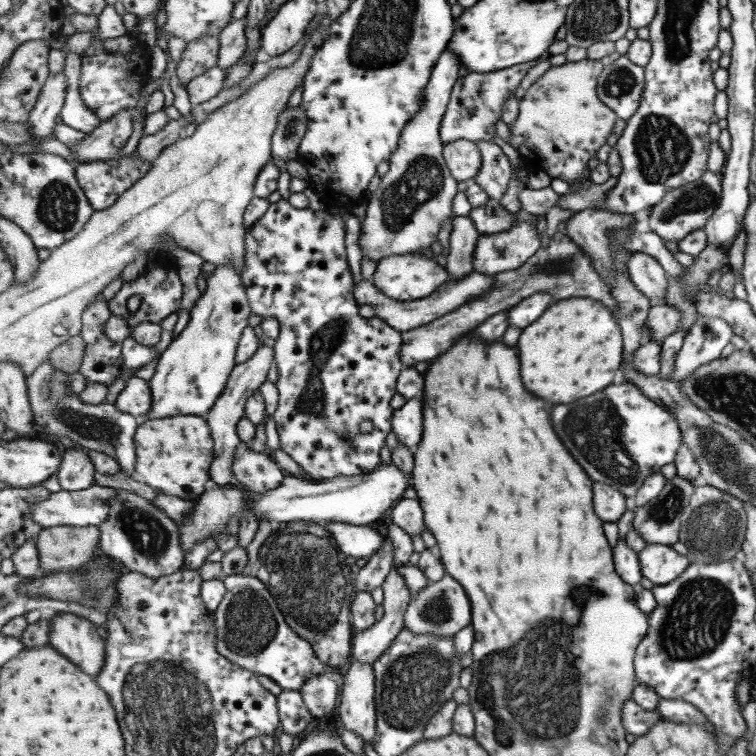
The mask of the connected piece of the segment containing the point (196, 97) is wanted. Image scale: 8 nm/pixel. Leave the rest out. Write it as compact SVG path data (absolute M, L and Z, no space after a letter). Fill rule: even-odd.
M219 66L206 70L186 84L186 90L192 106L215 98L226 86L227 71Z

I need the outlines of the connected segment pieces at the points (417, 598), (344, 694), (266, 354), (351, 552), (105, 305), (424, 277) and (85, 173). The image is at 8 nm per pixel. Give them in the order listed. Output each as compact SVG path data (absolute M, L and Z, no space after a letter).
M447 573L439 582L430 581L429 586L412 596L406 612L406 627L417 634L434 634L438 637L454 637L472 624L472 602L465 587Z
M351 661L341 676L340 722L373 746L378 734L375 666Z
M261 345L261 348L247 362L234 368L225 393L219 398L214 409L207 413L207 422L215 438L215 462L211 465L210 475L212 480L220 486L235 483L233 461L235 461L237 447L242 442L242 438L238 435L238 425L246 417L249 396L253 396L267 382L267 374L273 362L275 363L274 347Z
M343 522L316 525L318 530L332 535L339 548L349 556L370 560L384 545L385 537L369 526L351 526Z
M98 294L96 299L84 310L82 316L82 333L80 334L86 342L86 351L81 371L89 383L102 384L109 387L120 378L128 382L135 370L129 369L125 364L121 343L113 342L106 335L106 322L113 316L109 302L103 298L103 294Z
M399 254L378 261L373 279L385 296L393 300L411 301L430 297L435 290L450 279L450 274L445 266L439 265L433 259L427 259L424 255Z
M135 151L117 160L113 158L76 165L78 181L87 199L96 211L104 211L152 169L153 161L143 160Z

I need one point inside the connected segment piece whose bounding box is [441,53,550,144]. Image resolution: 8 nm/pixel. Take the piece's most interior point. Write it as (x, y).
(476, 105)

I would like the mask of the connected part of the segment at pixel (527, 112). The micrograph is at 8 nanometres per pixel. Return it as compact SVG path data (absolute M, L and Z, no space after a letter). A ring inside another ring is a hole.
M586 57L581 59L581 61L570 62L566 61L562 65L557 67L551 67L531 88L525 93L524 99L520 102L520 113L518 114L518 119L511 125L509 125L509 130L511 132L509 138L509 145L513 146L519 152L522 160L523 166L529 171L545 172L549 177L560 178L562 181L567 182L568 184L575 184L577 180L583 180L583 177L589 178L588 170L586 169L591 162L591 158L595 158L595 152L599 152L601 146L608 144L608 138L611 136L611 133L614 132L614 126L616 122L620 119L618 114L612 109L609 108L597 94L598 87L598 78L603 72L604 66L599 60L593 60Z

